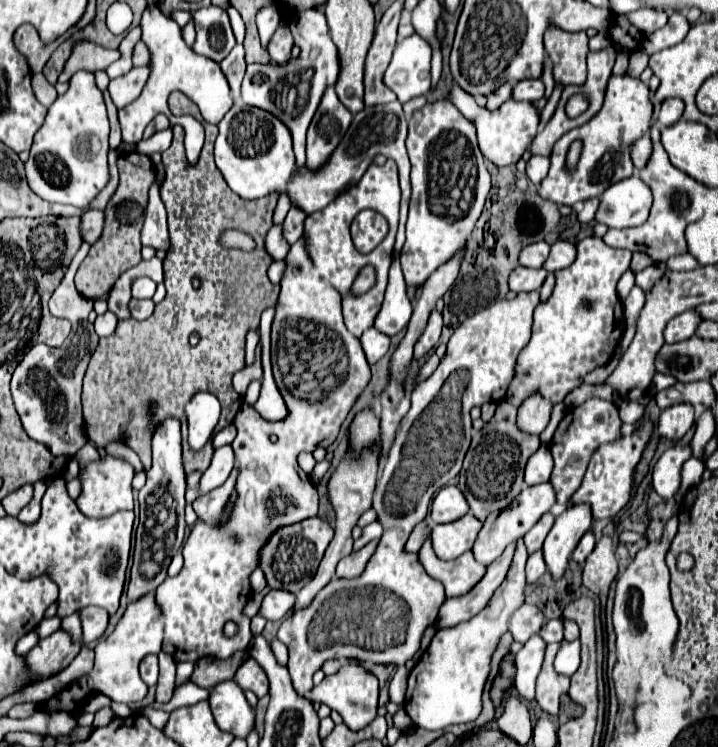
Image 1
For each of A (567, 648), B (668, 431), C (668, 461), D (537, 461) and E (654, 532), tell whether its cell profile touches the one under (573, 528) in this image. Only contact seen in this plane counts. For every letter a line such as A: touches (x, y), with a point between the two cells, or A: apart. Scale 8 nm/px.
A: apart
B: apart
C: apart
D: apart
E: apart

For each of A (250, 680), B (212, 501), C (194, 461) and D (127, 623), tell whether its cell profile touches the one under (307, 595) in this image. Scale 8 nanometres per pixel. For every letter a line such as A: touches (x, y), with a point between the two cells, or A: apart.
A: apart
B: apart
C: apart
D: apart

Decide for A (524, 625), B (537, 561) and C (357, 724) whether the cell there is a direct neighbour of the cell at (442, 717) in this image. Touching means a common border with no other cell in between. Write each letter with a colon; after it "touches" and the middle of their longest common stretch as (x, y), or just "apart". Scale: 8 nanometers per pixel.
A: touches (513, 614)
B: touches (524, 570)
C: apart

